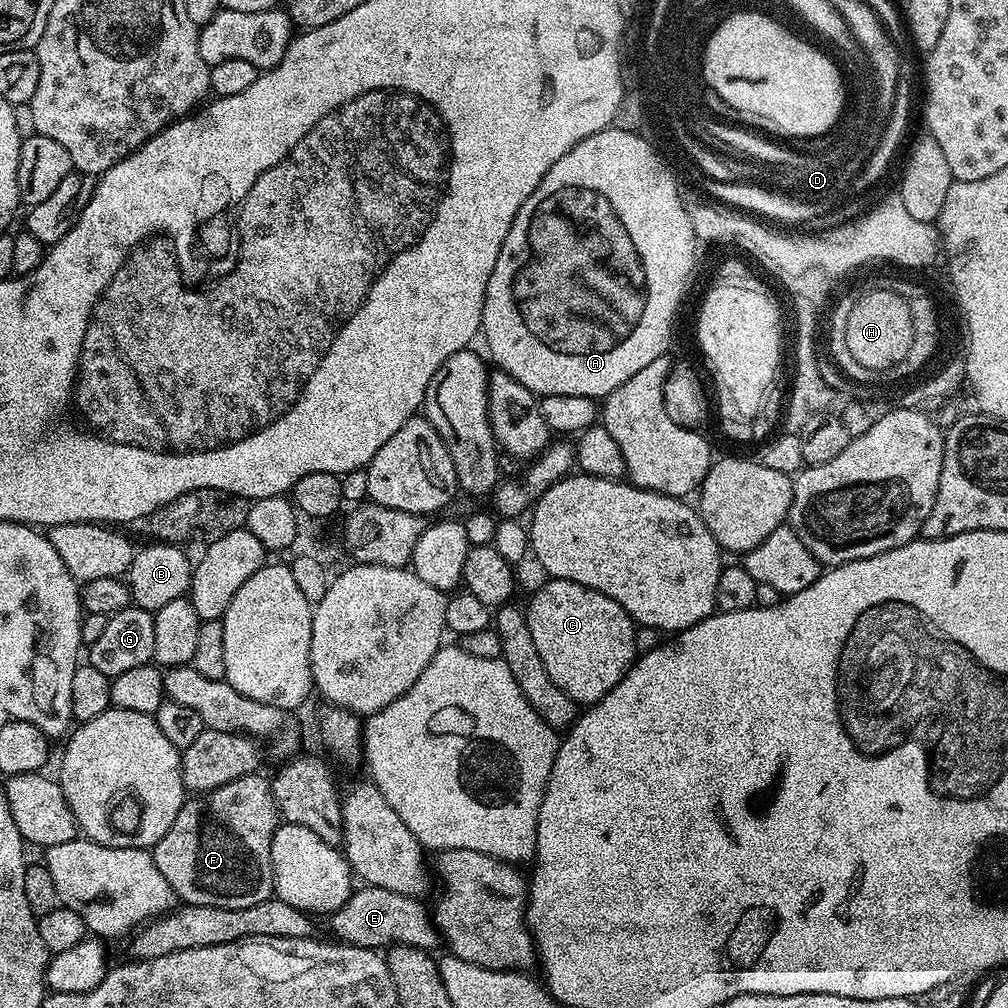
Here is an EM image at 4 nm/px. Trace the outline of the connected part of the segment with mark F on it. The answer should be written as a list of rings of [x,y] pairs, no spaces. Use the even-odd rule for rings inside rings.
[[[260,775],[243,776],[218,786],[213,792],[203,793],[199,798],[185,799],[182,810],[178,810],[178,818],[174,818],[174,826],[170,826],[156,847],[151,849],[158,870],[162,870],[162,878],[170,882],[184,904],[241,908],[273,899],[274,874],[270,862],[270,842],[281,818],[272,797],[269,777]]]

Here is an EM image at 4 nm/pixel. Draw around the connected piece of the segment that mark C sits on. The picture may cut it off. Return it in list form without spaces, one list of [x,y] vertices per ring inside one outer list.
[[[545,579],[545,584],[537,590],[532,596],[532,601],[526,604],[526,615],[528,617],[528,625],[530,626],[530,638],[534,638],[534,646],[538,650],[538,654],[542,658],[542,662],[546,666],[546,674],[550,674],[550,678],[555,682],[568,697],[581,706],[591,706],[596,701],[607,694],[610,690],[614,690],[614,686],[618,686],[620,679],[627,674],[628,669],[632,667],[637,659],[636,650],[636,629],[637,625],[628,617],[626,610],[622,610],[622,606],[618,606],[618,602],[614,602],[614,598],[606,598],[606,594],[602,594],[598,590],[590,590],[586,586],[582,586],[578,582],[570,582],[569,580],[553,580]]]

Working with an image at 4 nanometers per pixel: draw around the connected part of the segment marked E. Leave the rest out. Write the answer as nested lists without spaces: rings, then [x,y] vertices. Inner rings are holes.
[[[360,886],[339,910],[331,913],[332,932],[337,941],[353,944],[359,948],[387,949],[391,945],[408,945],[414,948],[432,950],[442,937],[434,923],[429,909],[420,905],[414,896],[394,894],[394,890]]]

